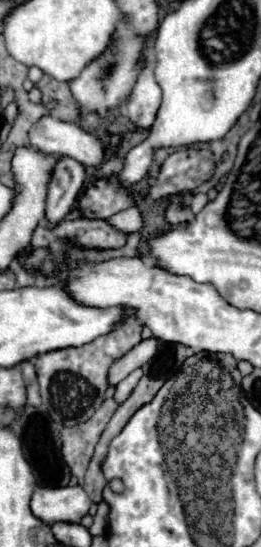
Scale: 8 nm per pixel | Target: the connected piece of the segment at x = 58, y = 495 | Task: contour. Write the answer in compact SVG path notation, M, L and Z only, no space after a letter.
M37 486L31 496L31 510L47 524L79 522L91 508L91 500L81 486L49 488Z

